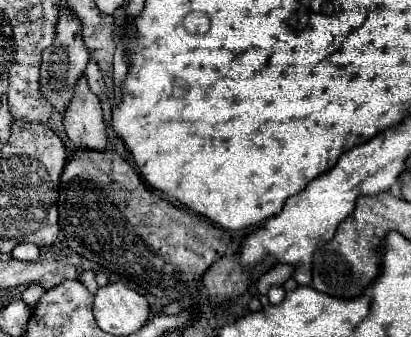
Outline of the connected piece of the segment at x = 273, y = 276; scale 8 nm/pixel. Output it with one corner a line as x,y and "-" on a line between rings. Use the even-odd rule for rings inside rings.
290,265
272,267
272,269
268,269
268,271
256,281
256,287
258,287
258,291
264,295
264,293
268,293
268,289
270,289
272,285
282,285
290,275
292,275
292,267
290,267

